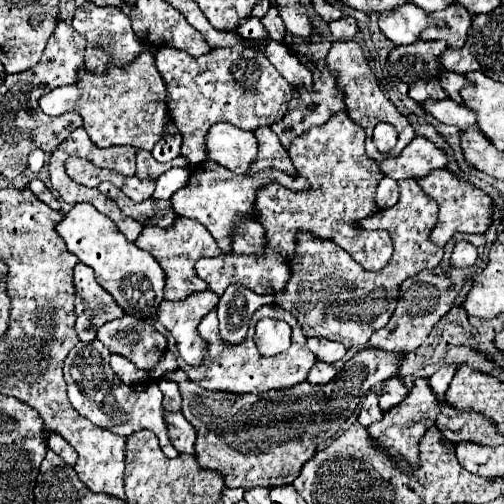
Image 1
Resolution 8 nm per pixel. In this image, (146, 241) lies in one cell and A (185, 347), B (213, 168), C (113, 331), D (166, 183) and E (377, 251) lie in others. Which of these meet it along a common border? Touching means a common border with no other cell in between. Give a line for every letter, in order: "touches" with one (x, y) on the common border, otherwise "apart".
A: touches (185, 297)
B: touches (205, 228)
C: apart
D: apart
E: touches (197, 273)

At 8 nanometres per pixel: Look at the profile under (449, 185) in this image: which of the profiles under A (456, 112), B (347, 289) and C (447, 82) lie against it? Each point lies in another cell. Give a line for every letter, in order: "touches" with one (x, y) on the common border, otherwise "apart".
A: apart
B: touches (437, 213)
C: apart

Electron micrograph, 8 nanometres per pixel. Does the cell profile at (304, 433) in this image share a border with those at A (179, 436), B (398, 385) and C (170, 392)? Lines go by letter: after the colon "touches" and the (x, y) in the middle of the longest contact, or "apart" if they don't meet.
A: touches (194, 429)
B: touches (390, 376)
C: touches (178, 389)

